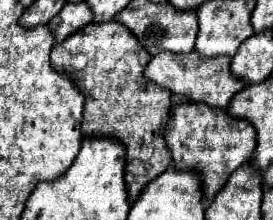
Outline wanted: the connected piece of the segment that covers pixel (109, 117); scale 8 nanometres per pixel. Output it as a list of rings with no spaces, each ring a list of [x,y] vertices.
[[[103,22],[103,24],[87,24],[79,32],[71,34],[65,42],[55,44],[51,50],[51,66],[73,80],[73,84],[85,96],[83,108],[83,126],[81,132],[85,138],[113,138],[125,146],[127,162],[125,162],[125,184],[129,200],[135,202],[145,186],[161,176],[167,168],[171,168],[171,156],[167,154],[163,142],[163,118],[169,114],[169,98],[171,92],[161,86],[151,86],[143,82],[143,66],[151,60],[147,50],[139,46],[137,38],[119,22]]]

